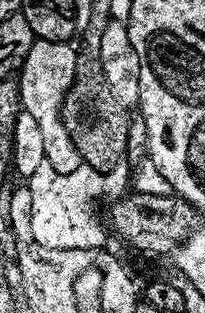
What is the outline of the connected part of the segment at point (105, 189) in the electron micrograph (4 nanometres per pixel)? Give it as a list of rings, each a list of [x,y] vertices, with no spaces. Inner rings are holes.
[[[126,158],[108,171],[81,162],[75,171],[69,173],[57,172],[44,161],[27,181],[27,188],[32,193],[31,231],[35,241],[43,247],[57,250],[102,250],[106,246],[107,235],[93,211],[93,203],[109,195],[122,196],[130,179],[131,165]]]

